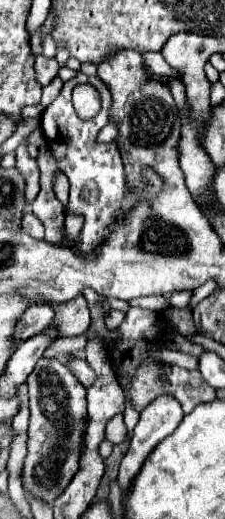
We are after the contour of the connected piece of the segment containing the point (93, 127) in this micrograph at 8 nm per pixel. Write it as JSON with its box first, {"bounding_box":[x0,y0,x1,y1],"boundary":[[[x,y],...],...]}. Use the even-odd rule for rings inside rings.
{"bounding_box":[41,71,137,255],"boundary":[[[77,71],[77,75],[69,81],[63,83],[63,89],[59,93],[59,97],[43,111],[43,123],[41,129],[57,129],[57,137],[53,141],[49,141],[51,145],[51,153],[59,165],[59,169],[69,177],[71,183],[71,193],[69,193],[69,201],[65,205],[67,213],[77,213],[85,217],[85,223],[79,231],[77,241],[73,241],[67,231],[63,229],[63,247],[73,247],[77,253],[81,255],[91,255],[97,247],[101,247],[107,237],[111,235],[111,227],[117,223],[115,217],[121,217],[123,213],[131,211],[133,205],[137,203],[137,191],[131,191],[127,185],[127,175],[125,175],[125,165],[121,161],[121,153],[119,153],[119,145],[115,141],[111,143],[99,143],[97,135],[99,131],[109,123],[109,113],[111,113],[111,91],[109,87],[97,77],[87,77],[85,73]],[[79,83],[91,83],[97,89],[101,89],[101,111],[97,117],[83,121],[77,117],[73,103],[71,103],[71,91],[75,85]]]}

